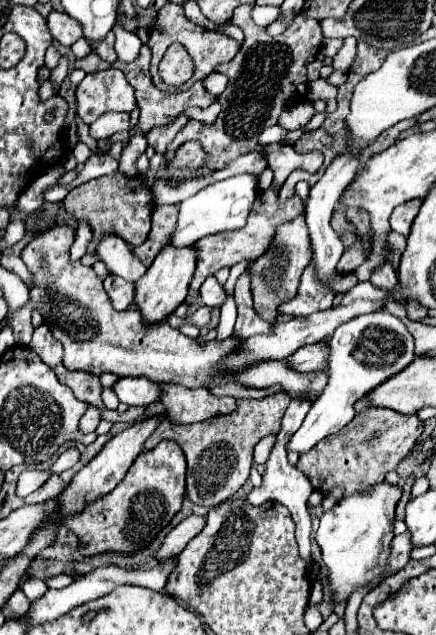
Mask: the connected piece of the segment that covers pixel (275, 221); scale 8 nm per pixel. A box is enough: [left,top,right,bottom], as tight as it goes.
[190,187,304,289]

